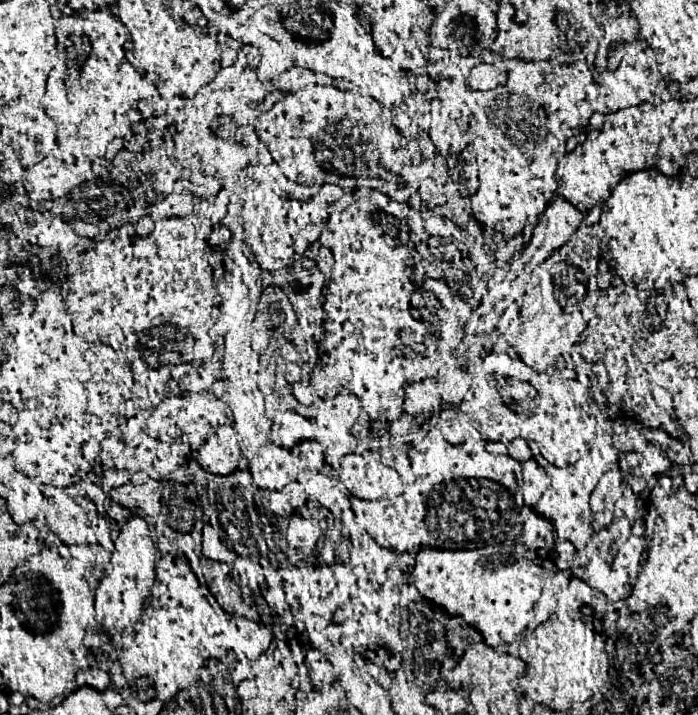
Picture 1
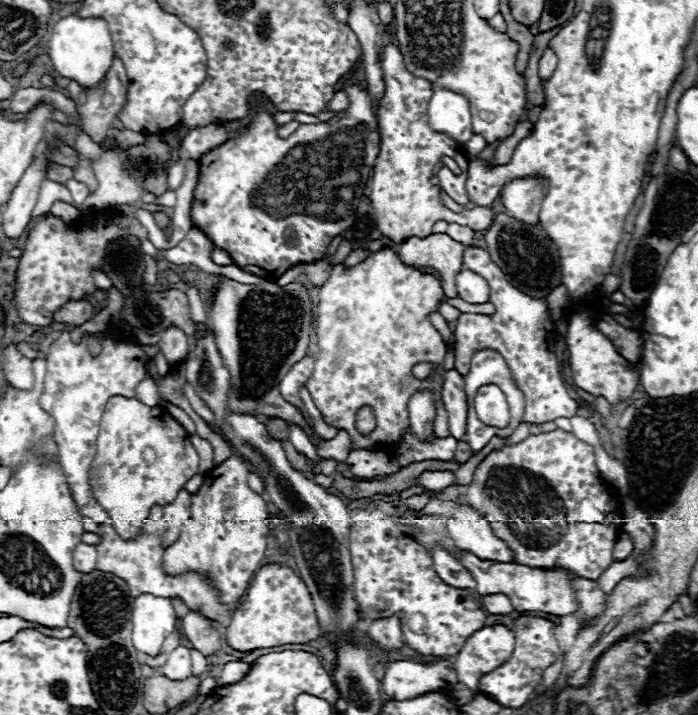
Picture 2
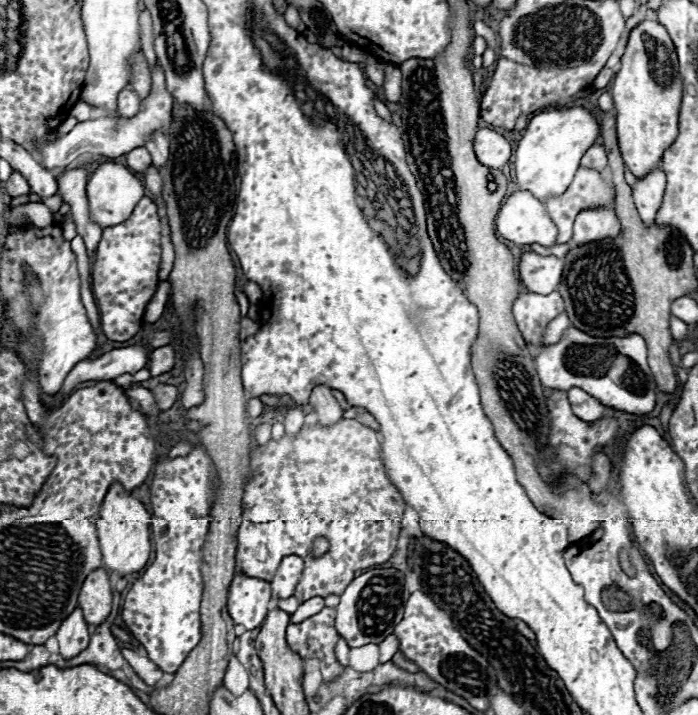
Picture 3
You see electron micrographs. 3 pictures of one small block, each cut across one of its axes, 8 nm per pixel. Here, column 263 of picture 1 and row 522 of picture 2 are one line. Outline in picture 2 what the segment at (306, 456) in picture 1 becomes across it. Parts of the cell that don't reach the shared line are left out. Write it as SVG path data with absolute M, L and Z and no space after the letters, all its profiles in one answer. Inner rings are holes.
M458 504L454 516L448 518L446 526L454 542L460 548L470 550L472 554L478 554L478 558L494 562L514 562L514 552L506 546L506 542L494 536L490 524L472 508Z

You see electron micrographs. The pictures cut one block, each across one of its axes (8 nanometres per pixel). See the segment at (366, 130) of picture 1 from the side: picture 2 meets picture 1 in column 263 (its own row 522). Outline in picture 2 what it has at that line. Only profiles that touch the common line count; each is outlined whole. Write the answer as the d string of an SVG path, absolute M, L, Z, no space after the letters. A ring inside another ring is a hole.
M114 396L108 400L98 436L98 458L94 462L90 482L98 494L98 500L102 502L102 508L110 514L110 520L122 538L134 538L142 530L142 524L148 520L150 508L170 504L178 490L182 490L194 474L198 474L198 454L190 442L190 434L170 416L164 406L150 408L136 398L124 396Z

